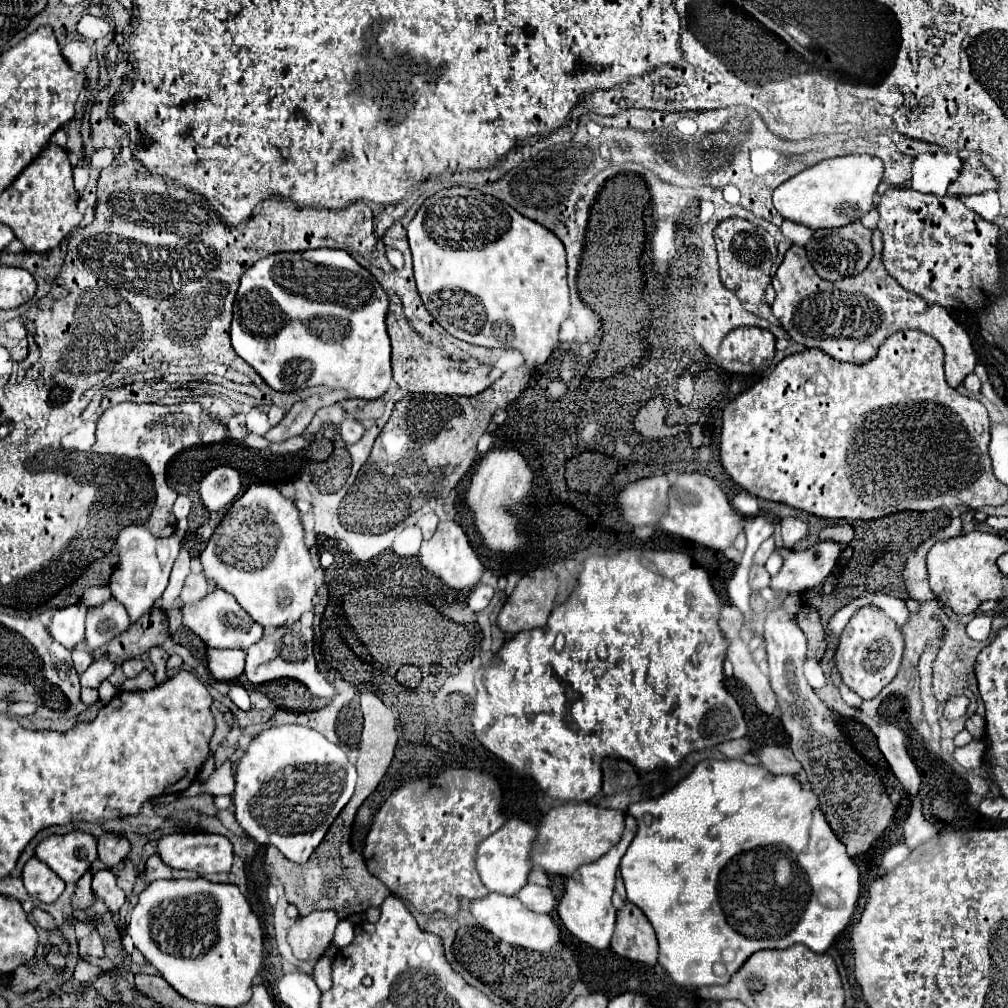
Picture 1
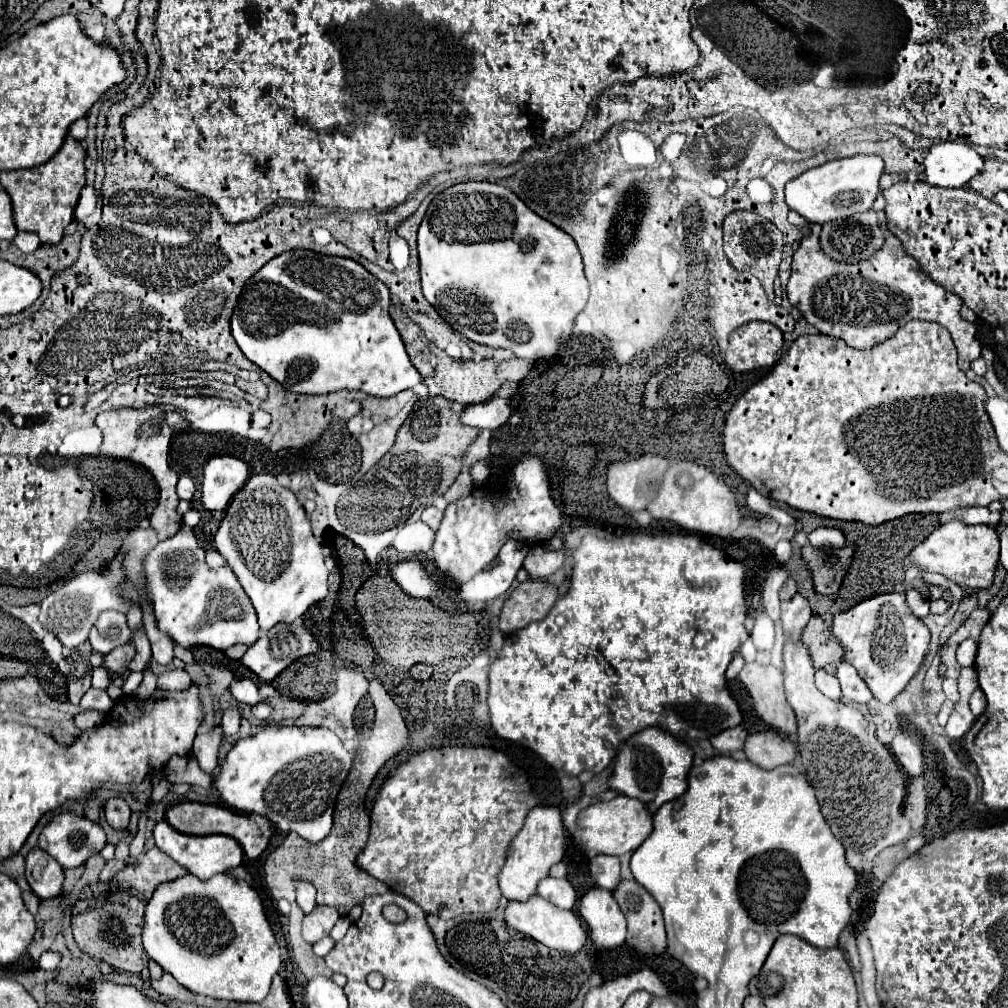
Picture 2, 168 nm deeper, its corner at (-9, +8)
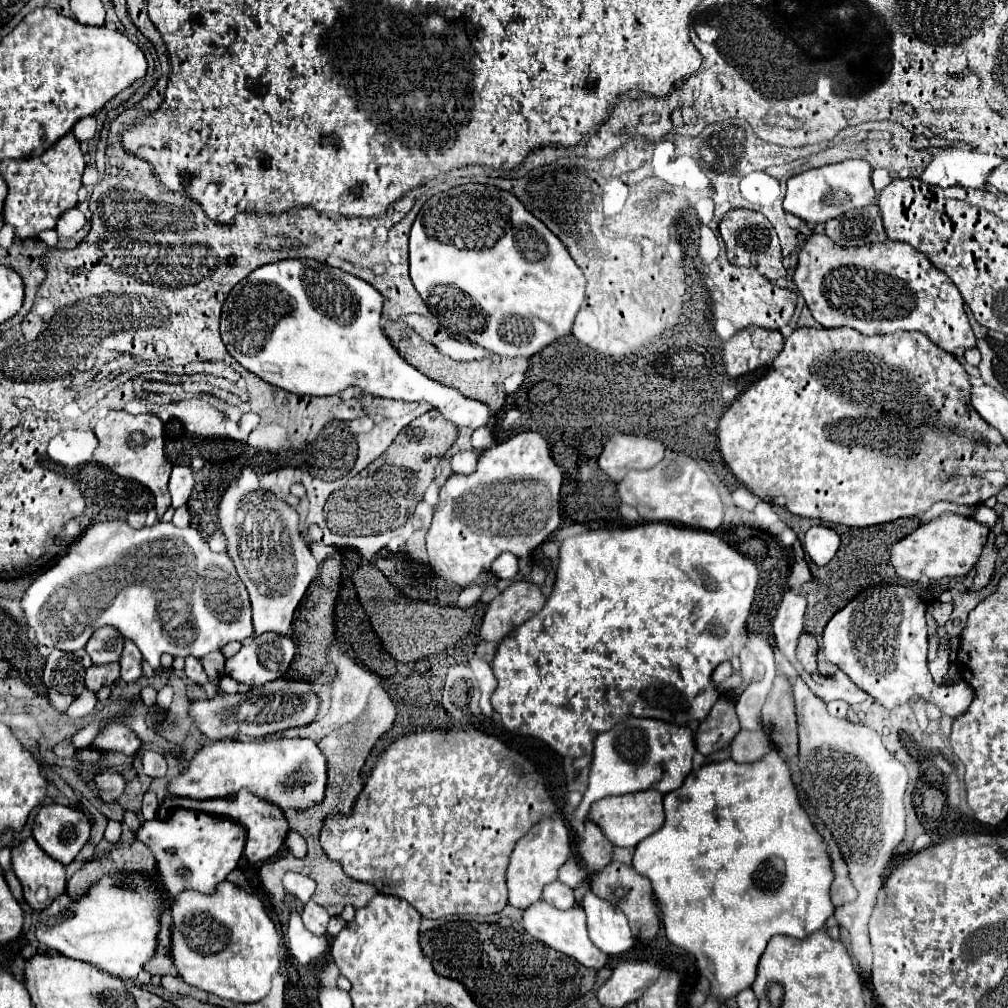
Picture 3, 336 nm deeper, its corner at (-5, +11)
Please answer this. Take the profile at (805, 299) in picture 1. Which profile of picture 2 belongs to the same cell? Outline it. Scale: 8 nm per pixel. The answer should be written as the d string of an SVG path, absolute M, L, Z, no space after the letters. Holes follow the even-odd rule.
M886 232L884 246L866 262L838 264L822 254L816 236L806 236L792 256L792 276L786 286L788 300L790 304L796 304L806 322L820 334L840 338L856 350L876 346L914 318L938 322L952 334L960 370L966 372L970 362L980 358L982 350L976 340L976 326L960 316L962 300L944 288L938 288L918 270L916 260L904 254L906 252L896 236Z

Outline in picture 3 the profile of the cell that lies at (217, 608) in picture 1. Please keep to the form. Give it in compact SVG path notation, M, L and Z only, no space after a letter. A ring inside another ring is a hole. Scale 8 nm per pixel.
M126 521L94 523L54 567L30 585L28 591L30 595L22 597L20 607L40 645L78 651L86 647L94 629L110 625L118 629L124 639L136 643L154 671L160 669L162 653L202 659L212 651L220 651L230 641L244 641L254 633L248 591L232 559L228 553L210 551L208 543L194 527L178 529L172 523L156 523L152 527L132 529Z

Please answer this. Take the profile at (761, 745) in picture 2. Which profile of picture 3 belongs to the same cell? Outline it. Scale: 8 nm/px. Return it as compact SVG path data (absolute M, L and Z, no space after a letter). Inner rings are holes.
M742 729L730 743L730 755L738 763L752 763L764 757L770 749L768 735L764 731Z

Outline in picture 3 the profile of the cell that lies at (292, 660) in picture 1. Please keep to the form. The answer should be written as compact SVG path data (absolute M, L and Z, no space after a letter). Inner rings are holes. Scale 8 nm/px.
M278 633L258 635L226 661L226 675L238 683L264 685L288 671L294 653L296 645L290 637Z

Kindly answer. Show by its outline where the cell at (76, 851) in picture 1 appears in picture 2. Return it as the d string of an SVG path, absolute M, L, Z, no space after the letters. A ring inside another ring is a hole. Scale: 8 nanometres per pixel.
M64 812L42 830L38 846L62 868L78 868L106 846L106 834L96 822Z

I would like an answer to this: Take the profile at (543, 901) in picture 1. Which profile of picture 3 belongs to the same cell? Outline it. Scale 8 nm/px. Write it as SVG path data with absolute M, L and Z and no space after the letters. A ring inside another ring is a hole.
M554 881L550 885L544 887L544 893L542 893L542 899L550 905L554 905L556 909L570 909L576 905L574 901L574 893L568 885L560 883L560 881Z

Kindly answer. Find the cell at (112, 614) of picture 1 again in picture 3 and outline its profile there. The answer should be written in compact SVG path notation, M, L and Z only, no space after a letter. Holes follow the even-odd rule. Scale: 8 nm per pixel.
M100 627L94 631L86 645L92 665L108 665L120 659L124 647L124 637L114 627Z

